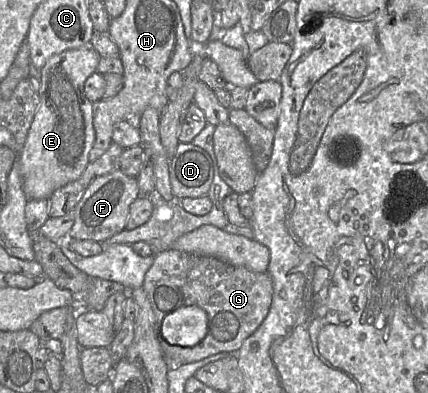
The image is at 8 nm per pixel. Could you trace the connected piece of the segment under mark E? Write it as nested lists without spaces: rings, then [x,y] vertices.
[[[83,46],[76,49],[68,49],[61,53],[52,55],[50,58],[47,59],[46,63],[39,70],[39,80],[40,80],[40,88],[38,91],[38,96],[40,99],[39,106],[34,114],[32,123],[28,130],[26,140],[23,146],[20,148],[17,157],[19,174],[21,176],[22,181],[22,190],[28,200],[49,199],[55,190],[78,179],[86,169],[87,165],[89,164],[89,153],[95,141],[95,130],[93,126],[94,103],[89,101],[85,96],[84,84],[90,75],[92,75],[94,72],[97,72],[99,58],[100,56],[97,54],[97,52],[93,49],[92,46]]]

